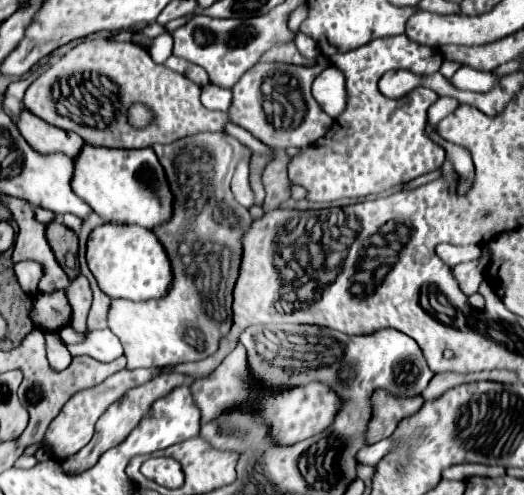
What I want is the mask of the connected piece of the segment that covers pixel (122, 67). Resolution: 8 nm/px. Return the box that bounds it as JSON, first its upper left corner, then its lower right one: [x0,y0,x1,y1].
[25,37,229,149]

